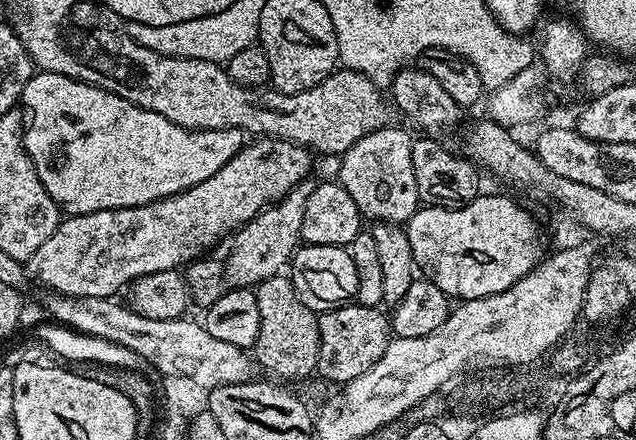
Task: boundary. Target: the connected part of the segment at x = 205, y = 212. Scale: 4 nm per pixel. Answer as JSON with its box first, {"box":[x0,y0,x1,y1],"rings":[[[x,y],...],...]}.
{"box":[28,137,314,299],"rings":[[[257,137],[249,142],[242,146],[227,165],[223,165],[223,169],[219,169],[219,173],[177,195],[168,195],[165,199],[157,199],[142,207],[124,207],[62,218],[55,233],[51,233],[51,237],[47,237],[47,241],[43,241],[43,245],[39,245],[39,249],[35,249],[35,253],[28,259],[28,274],[32,278],[34,275],[43,286],[49,287],[45,289],[59,295],[107,299],[116,296],[120,287],[128,288],[141,275],[171,271],[188,264],[208,252],[205,250],[212,243],[219,242],[224,235],[232,236],[266,207],[280,203],[283,196],[291,193],[291,189],[310,178],[309,170],[313,167],[314,156],[309,148],[268,137]]]}

